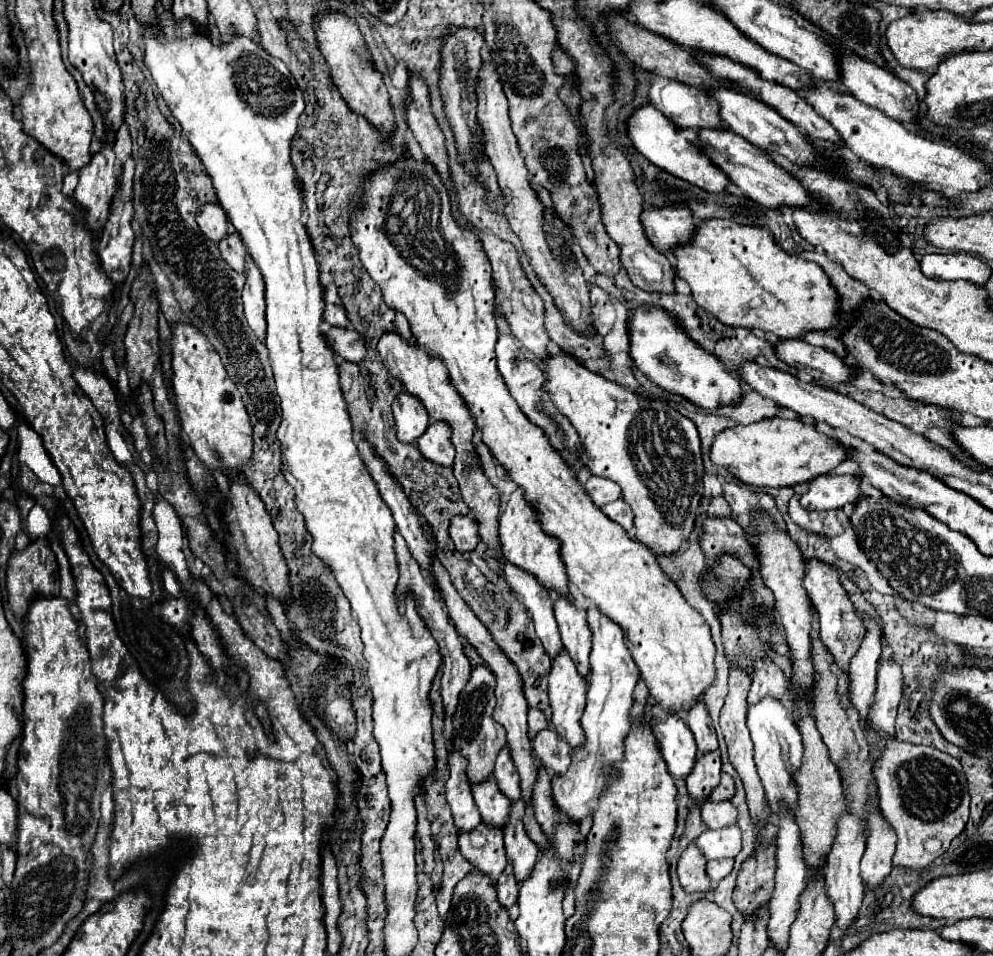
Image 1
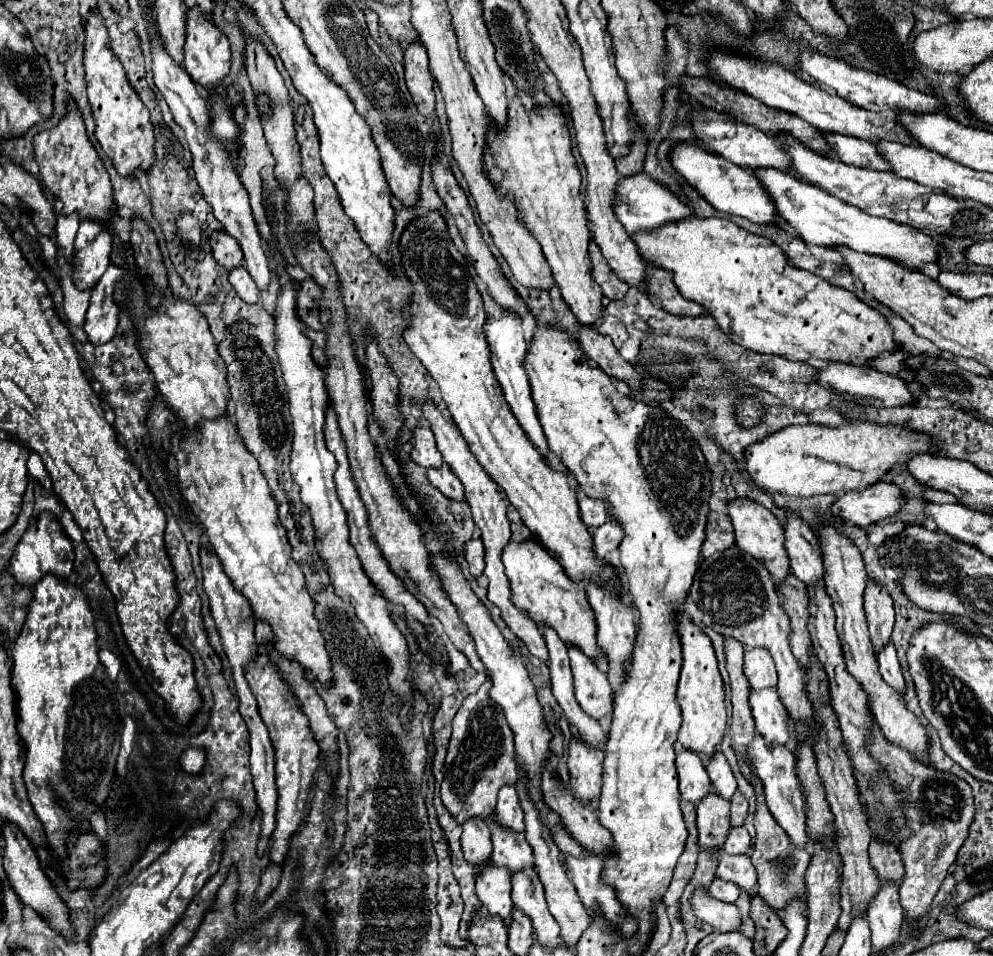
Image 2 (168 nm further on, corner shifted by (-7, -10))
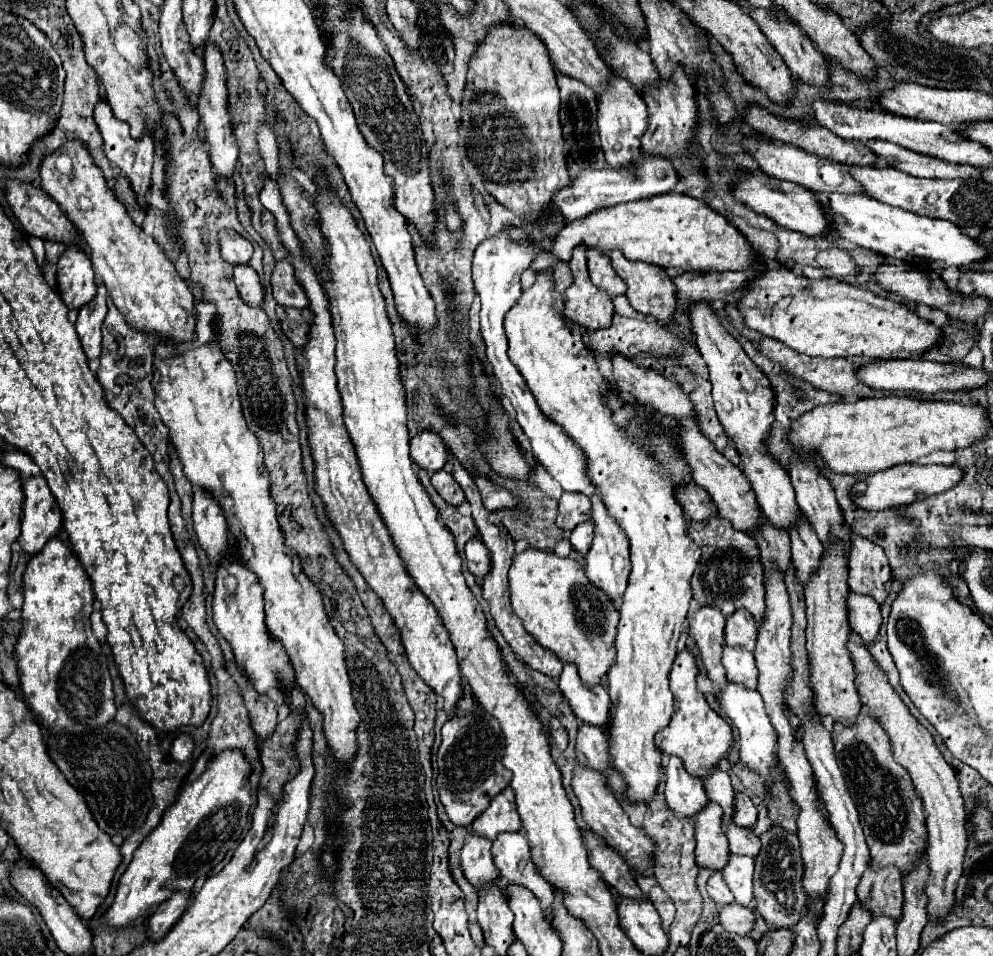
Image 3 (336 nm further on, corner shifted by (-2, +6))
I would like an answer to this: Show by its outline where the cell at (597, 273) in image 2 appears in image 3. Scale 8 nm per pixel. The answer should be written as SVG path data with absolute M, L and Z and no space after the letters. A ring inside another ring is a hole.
M587 248L587 268L591 274L591 282L595 286L599 286L601 290L605 290L611 298L617 294L625 294L627 286L611 268L607 254L603 254L595 248Z

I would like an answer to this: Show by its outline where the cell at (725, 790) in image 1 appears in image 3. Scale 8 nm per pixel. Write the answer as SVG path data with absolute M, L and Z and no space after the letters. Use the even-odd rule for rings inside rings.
M737 792L735 794L735 816L733 822L745 828L751 828L757 820L757 808L753 806L751 798L745 792Z

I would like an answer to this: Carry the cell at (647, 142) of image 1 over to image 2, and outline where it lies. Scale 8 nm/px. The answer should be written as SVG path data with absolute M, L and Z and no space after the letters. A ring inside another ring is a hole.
M676 144L672 150L672 164L674 168L722 214L736 214L746 220L752 220L754 224L776 224L778 222L778 210L768 196L762 182L748 170L724 160L722 156L714 156L706 152L700 146L692 144Z

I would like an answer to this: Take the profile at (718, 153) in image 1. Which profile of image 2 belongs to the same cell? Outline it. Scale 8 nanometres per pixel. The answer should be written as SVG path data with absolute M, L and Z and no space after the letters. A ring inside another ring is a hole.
M754 172L762 184L768 188L768 194L772 200L776 200L776 208L780 208L780 216L798 230L800 238L806 244L824 246L824 248L838 248L846 246L856 252L884 256L908 270L920 270L928 262L936 262L940 258L940 244L924 234L922 230L916 230L908 224L898 224L888 218L870 216L864 210L846 204L838 200L836 196L800 182L794 176L784 176L784 172Z

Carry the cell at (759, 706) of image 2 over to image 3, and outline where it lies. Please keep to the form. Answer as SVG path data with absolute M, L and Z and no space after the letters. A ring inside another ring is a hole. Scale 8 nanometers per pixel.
M723 646L723 666L727 670L727 678L735 680L735 684L743 684L745 688L757 690L757 674L753 652L743 648Z

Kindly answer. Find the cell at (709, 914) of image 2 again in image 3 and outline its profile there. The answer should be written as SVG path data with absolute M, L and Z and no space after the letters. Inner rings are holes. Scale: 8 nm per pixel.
M727 904L719 908L719 924L729 932L745 936L753 926L753 910L743 908L741 904Z

